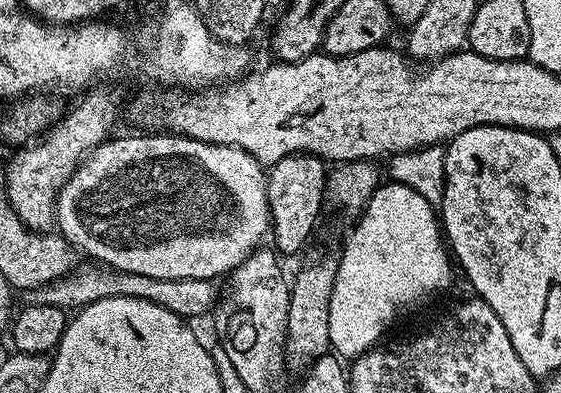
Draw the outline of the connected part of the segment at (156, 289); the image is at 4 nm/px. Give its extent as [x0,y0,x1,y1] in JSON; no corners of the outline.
[32,267,219,319]

